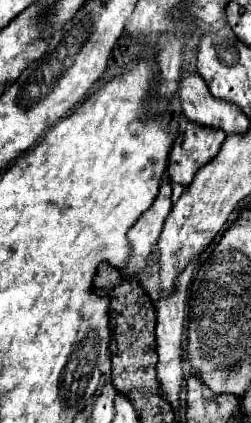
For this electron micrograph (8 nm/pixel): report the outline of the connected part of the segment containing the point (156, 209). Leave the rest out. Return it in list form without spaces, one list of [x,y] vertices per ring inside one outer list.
[[[162,180],[152,208],[148,208],[136,220],[136,224],[128,230],[128,242],[132,246],[132,252],[130,252],[130,260],[126,264],[126,270],[134,270],[134,276],[146,266],[146,258],[152,252],[154,244],[158,242],[164,218],[170,214],[170,208],[172,208],[170,194],[172,194],[170,182]]]

